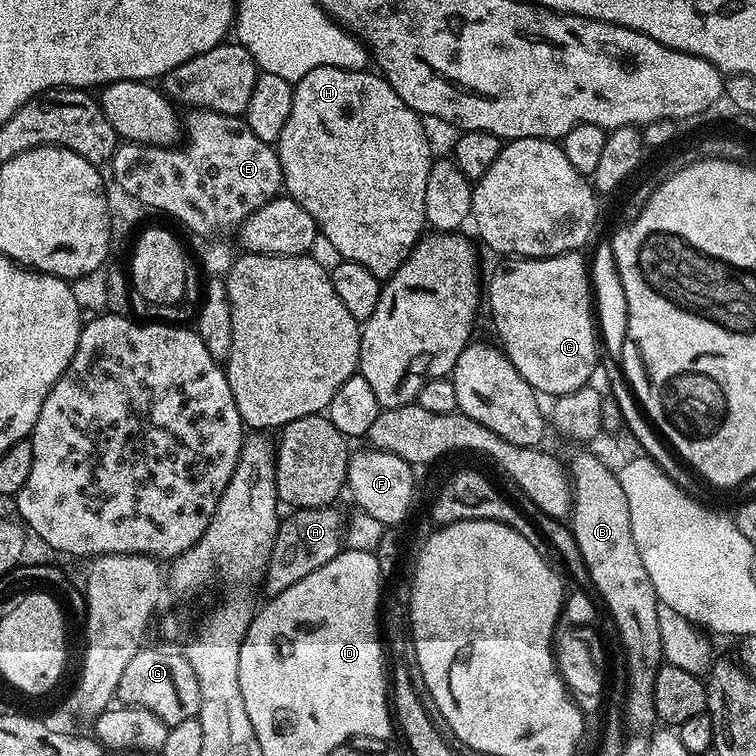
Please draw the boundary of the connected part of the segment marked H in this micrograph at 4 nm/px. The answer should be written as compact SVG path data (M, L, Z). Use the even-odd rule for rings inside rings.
M322 66L318 70L310 70L310 74L306 74L306 78L295 81L292 89L292 105L290 106L290 118L286 118L286 126L282 126L282 134L279 140L276 141L274 147L278 155L280 155L280 165L282 166L282 174L284 175L284 183L282 185L283 191L292 197L294 202L298 202L298 206L302 206L302 210L306 210L306 214L310 214L310 218L314 218L319 235L328 239L328 244L337 252L337 257L340 260L353 260L362 266L366 266L366 270L370 270L370 274L374 274L380 281L385 281L391 278L394 270L398 270L398 266L402 266L402 262L406 262L406 258L410 254L410 250L420 241L420 237L426 228L426 221L424 215L426 214L426 178L430 178L430 170L432 169L432 162L434 153L432 153L432 144L428 141L428 132L424 129L425 121L422 119L420 113L413 110L410 106L406 106L406 102L402 102L402 98L398 98L398 94L389 86L387 80L383 76L377 74L372 70L365 70L363 72L351 72L345 68L335 68L334 66Z

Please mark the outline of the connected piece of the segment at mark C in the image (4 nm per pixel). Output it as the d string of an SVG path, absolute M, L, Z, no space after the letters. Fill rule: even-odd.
M563 252L561 256L547 256L541 260L512 258L504 262L486 284L486 308L492 311L492 324L500 335L499 347L504 349L518 374L522 374L537 393L548 398L565 396L585 387L596 368L598 324L594 319L590 268L582 257L580 252Z

